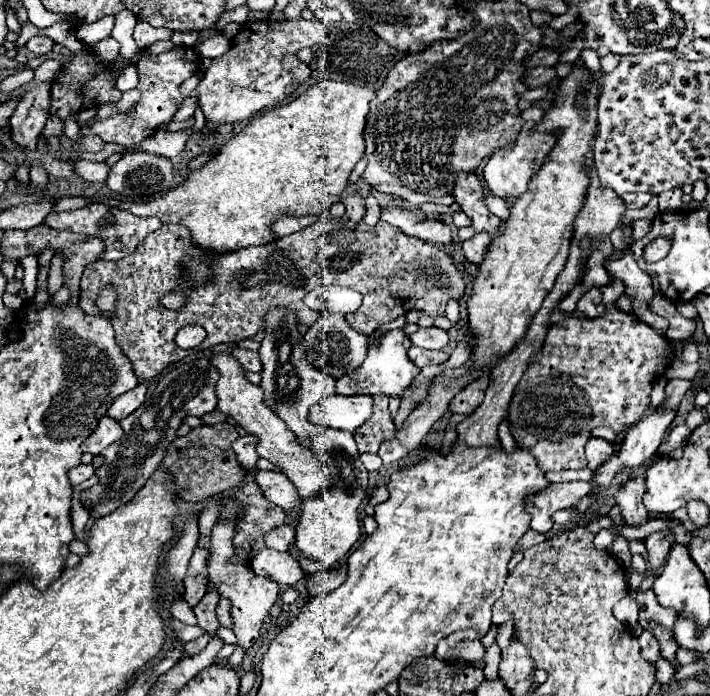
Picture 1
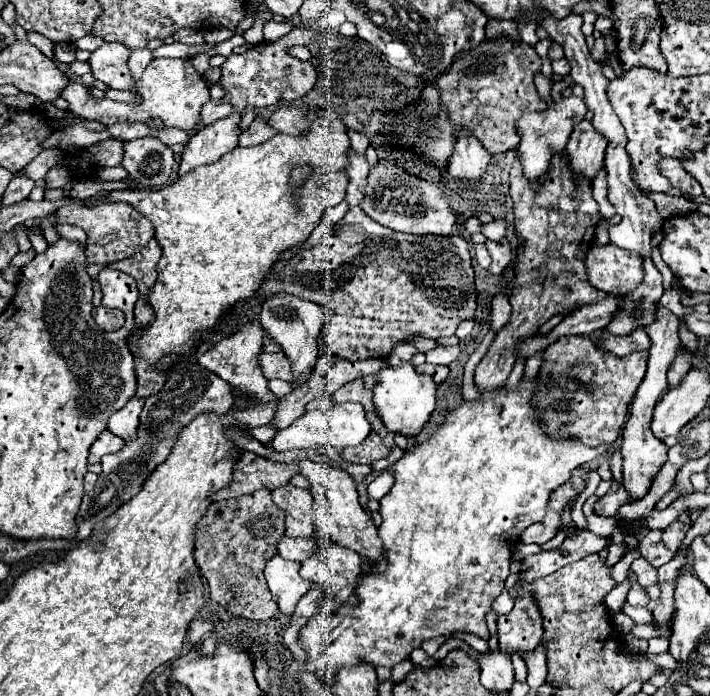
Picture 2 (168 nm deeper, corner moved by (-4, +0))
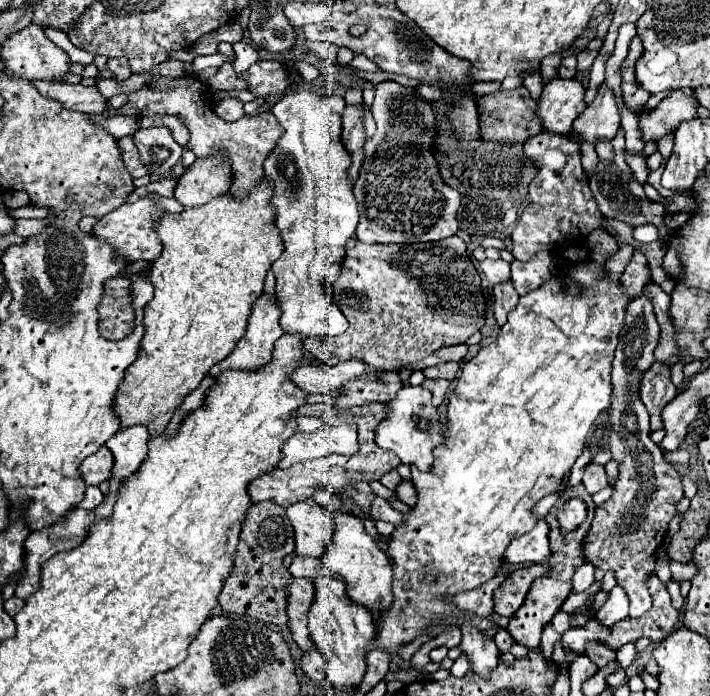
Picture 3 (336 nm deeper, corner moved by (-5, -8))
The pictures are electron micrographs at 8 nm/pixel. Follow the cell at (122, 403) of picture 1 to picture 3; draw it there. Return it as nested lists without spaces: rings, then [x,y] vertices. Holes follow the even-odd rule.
[[[128,426],[118,430],[106,446],[114,454],[114,470],[112,476],[128,478],[132,472],[140,468],[148,454],[148,428],[144,426]]]

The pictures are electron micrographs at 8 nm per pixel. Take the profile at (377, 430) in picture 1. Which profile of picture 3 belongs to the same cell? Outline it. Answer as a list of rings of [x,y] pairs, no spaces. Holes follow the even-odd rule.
[[[366,404],[366,406],[356,406],[360,408],[354,416],[358,422],[358,441],[360,448],[358,454],[354,454],[352,458],[348,456],[326,456],[326,458],[318,458],[318,460],[310,460],[310,462],[300,462],[290,466],[288,470],[284,468],[274,468],[272,472],[258,476],[250,486],[248,486],[248,496],[252,502],[262,502],[262,500],[272,500],[278,506],[290,506],[294,502],[306,500],[312,496],[312,492],[316,488],[338,488],[342,498],[350,498],[354,500],[362,512],[370,512],[370,498],[362,496],[354,490],[354,482],[356,480],[378,480],[382,474],[394,470],[400,464],[400,458],[394,452],[382,450],[376,440],[374,440],[375,428],[386,418],[386,406],[384,404]]]

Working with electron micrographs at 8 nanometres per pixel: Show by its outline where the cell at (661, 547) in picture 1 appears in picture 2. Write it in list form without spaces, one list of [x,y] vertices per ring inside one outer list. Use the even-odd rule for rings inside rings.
[[[683,512],[675,522],[671,522],[665,530],[663,530],[663,544],[677,552],[677,548],[681,546],[683,538],[685,538],[685,532],[689,530],[691,526],[691,512]]]

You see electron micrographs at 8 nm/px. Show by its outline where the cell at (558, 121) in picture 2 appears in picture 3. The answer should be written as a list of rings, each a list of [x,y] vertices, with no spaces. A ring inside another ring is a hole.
[[[556,76],[542,86],[542,94],[536,104],[536,116],[542,120],[542,128],[546,132],[566,136],[572,128],[572,122],[586,108],[584,86],[576,78],[566,80]]]

